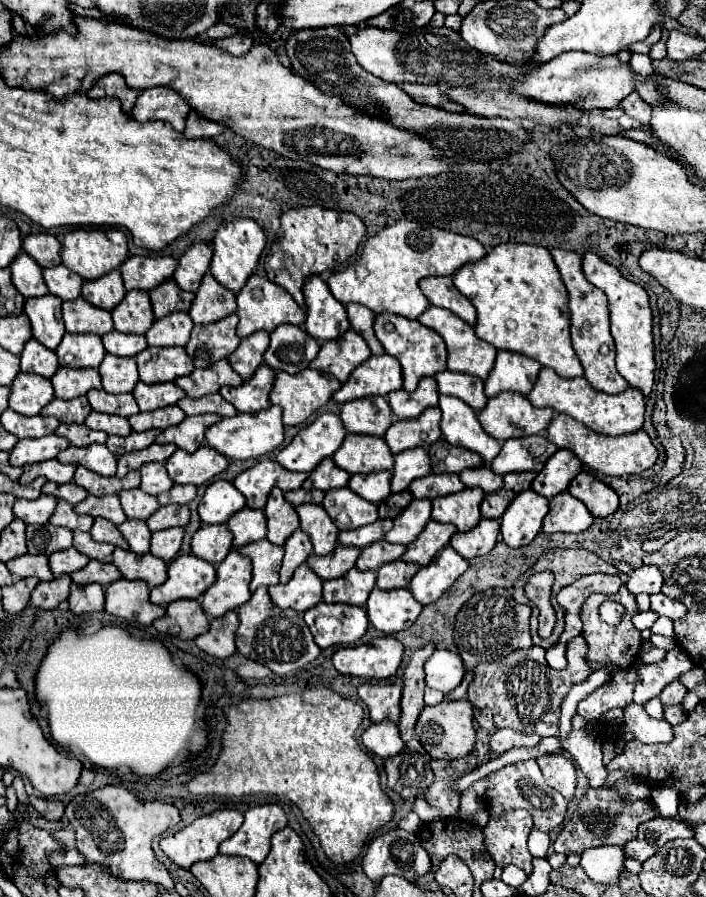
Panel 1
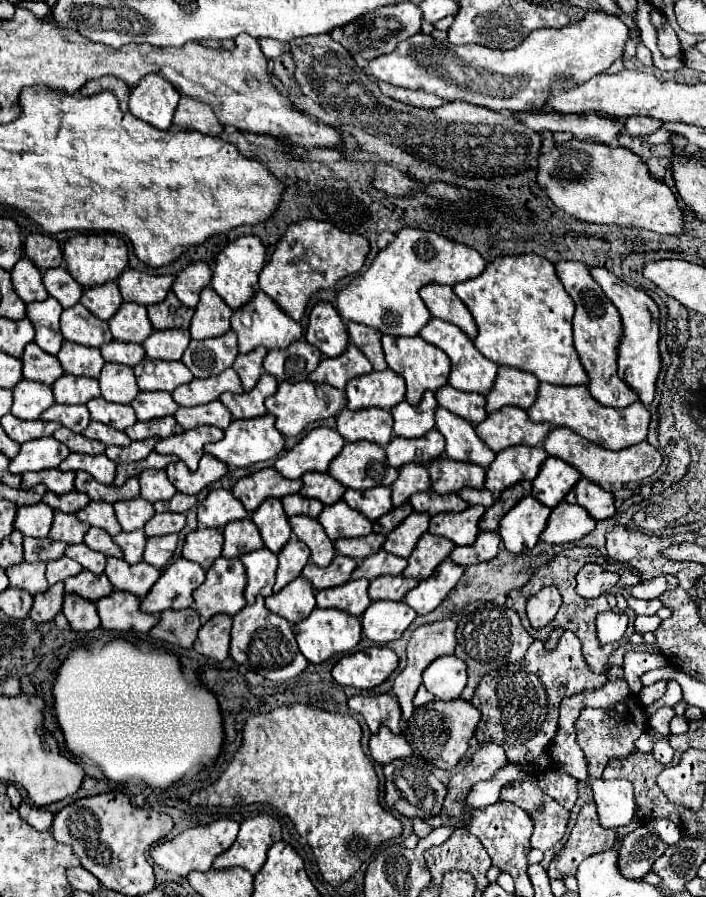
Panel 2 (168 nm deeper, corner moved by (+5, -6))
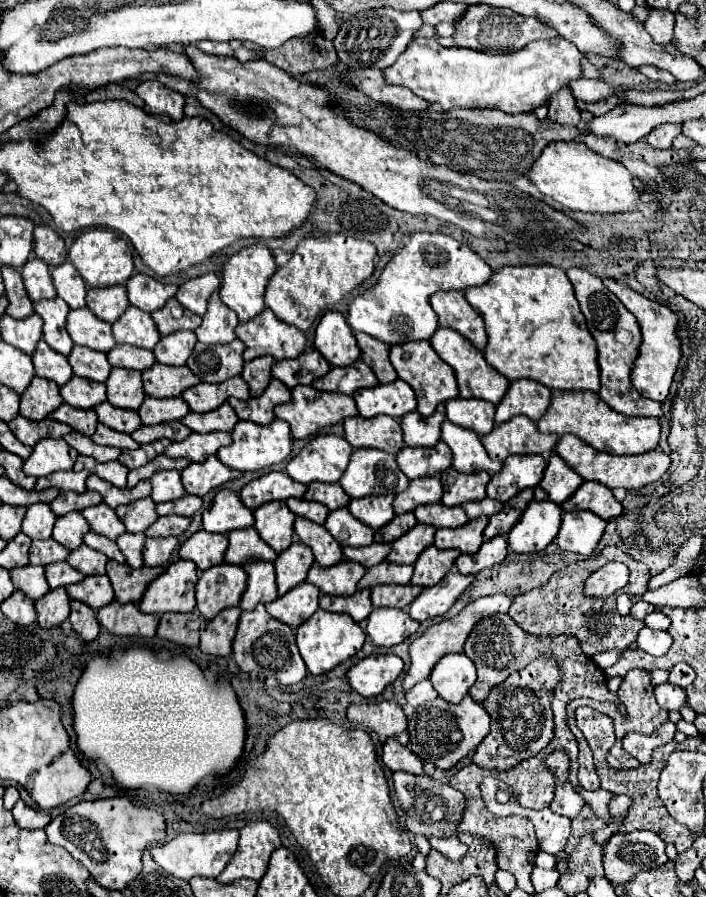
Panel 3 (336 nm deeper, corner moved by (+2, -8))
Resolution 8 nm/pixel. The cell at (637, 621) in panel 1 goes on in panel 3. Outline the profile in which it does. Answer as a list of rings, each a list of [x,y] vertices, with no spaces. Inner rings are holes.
[[[657,609],[657,611],[653,611],[653,613],[645,619],[645,625],[651,627],[651,629],[667,629],[667,627],[671,625],[671,621],[669,621],[667,615],[663,615],[663,613]]]

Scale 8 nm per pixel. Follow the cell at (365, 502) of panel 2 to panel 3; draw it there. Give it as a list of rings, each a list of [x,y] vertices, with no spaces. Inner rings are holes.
[[[369,495],[361,499],[351,499],[347,509],[357,517],[363,519],[365,525],[371,529],[379,529],[393,519],[393,495]]]

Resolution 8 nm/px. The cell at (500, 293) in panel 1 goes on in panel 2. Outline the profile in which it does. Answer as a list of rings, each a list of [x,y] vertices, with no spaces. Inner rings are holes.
[[[514,255],[494,259],[482,275],[476,279],[454,285],[454,293],[470,309],[476,325],[478,337],[474,339],[476,349],[490,361],[500,367],[514,367],[536,375],[540,381],[554,385],[588,385],[586,369],[580,363],[580,357],[572,343],[572,315],[574,301],[560,283],[554,265],[538,255]]]

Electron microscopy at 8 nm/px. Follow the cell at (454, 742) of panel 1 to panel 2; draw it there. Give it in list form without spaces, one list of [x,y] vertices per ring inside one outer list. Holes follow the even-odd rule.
[[[436,699],[436,701],[430,701],[430,703],[414,709],[412,717],[406,721],[402,735],[410,743],[414,755],[436,765],[438,769],[454,769],[468,749],[468,741],[472,739],[472,735],[476,731],[480,715],[482,713],[470,701]]]

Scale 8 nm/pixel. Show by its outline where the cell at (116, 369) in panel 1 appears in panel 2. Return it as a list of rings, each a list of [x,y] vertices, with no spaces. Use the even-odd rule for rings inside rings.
[[[106,363],[102,367],[98,381],[100,381],[102,397],[110,403],[126,403],[128,405],[140,393],[134,371],[132,371],[132,367],[126,367],[126,365]]]

